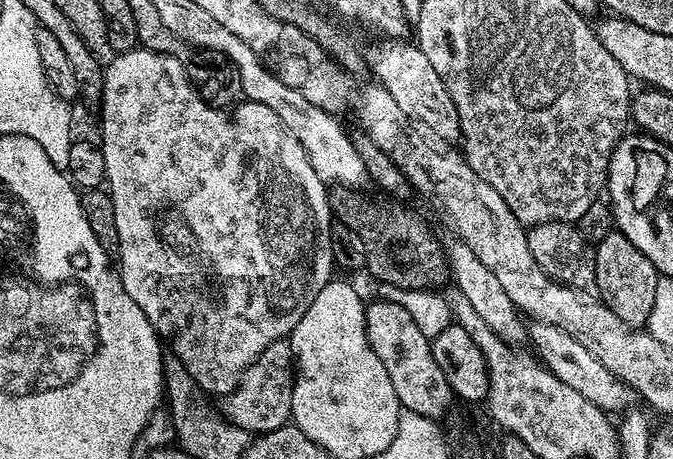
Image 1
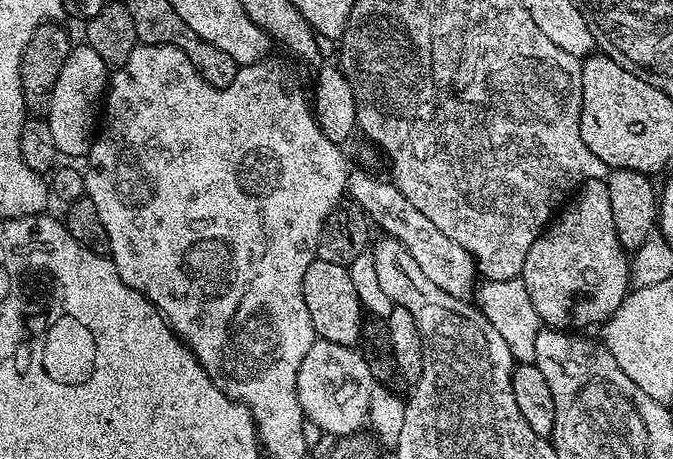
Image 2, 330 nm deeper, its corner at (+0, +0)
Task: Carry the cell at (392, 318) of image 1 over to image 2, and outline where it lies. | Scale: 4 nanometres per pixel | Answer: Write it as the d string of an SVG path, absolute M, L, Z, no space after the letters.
M313 260L306 270L306 278L302 278L302 294L306 298L306 310L310 310L310 322L319 339L347 348L356 348L361 343L360 330L364 326L366 311L347 267Z

